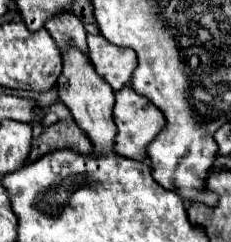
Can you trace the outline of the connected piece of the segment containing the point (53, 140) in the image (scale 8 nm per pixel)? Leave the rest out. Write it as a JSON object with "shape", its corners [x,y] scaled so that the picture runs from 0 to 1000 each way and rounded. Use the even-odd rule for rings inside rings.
{"shape":[[[312,483],[199,525],[190,550],[139,583],[130,665],[165,657],[190,632],[234,624],[234,616],[320,616],[346,632],[398,632],[407,624],[390,599],[390,574],[372,566],[372,550],[355,550],[355,533],[329,517],[329,500]]]}

